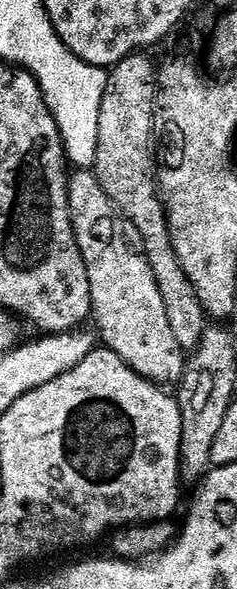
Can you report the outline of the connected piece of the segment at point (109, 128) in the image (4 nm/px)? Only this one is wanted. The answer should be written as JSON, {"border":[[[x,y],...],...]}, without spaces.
{"border":[[[138,52],[127,56],[108,71],[107,88],[103,88],[103,104],[99,104],[99,148],[95,152],[93,170],[99,184],[103,184],[103,192],[107,192],[121,215],[131,224],[135,224],[135,228],[139,228],[139,236],[143,236],[145,255],[151,264],[155,284],[159,284],[159,296],[163,296],[163,305],[167,308],[167,320],[171,320],[171,332],[175,332],[175,340],[179,340],[186,352],[192,352],[197,341],[201,339],[201,331],[207,325],[207,315],[203,304],[199,304],[199,296],[195,296],[195,288],[191,288],[191,280],[187,280],[187,272],[183,272],[183,264],[179,264],[175,256],[169,225],[165,220],[165,206],[157,193],[157,137],[153,103],[157,101],[159,66],[147,55],[148,53]]]}

